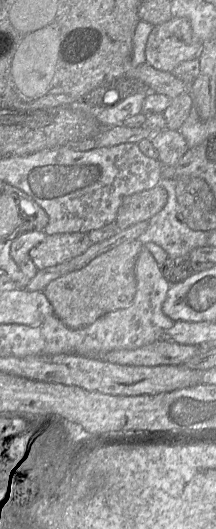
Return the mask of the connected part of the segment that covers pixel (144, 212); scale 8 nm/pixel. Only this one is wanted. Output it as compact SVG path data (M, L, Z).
M160 185L127 196L118 209L115 223L119 230L124 230L136 223L149 221L166 202L167 192Z

